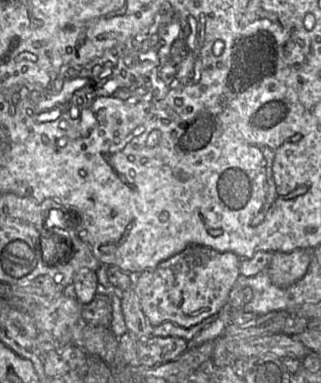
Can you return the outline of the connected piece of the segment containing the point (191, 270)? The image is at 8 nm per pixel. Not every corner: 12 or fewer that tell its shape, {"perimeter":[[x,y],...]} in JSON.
{"perimeter":[[192,244],[135,276],[153,327],[228,304],[241,258]]}

